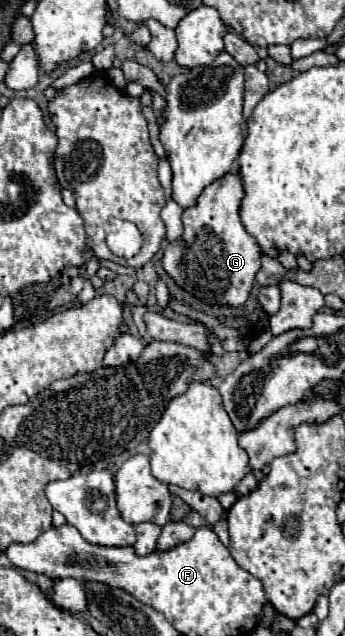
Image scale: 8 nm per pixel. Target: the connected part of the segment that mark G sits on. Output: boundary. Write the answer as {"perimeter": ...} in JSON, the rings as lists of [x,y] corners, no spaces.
{"perimeter":[[[229,172],[209,184],[197,200],[197,206],[183,212],[183,234],[167,244],[161,258],[163,270],[175,284],[209,306],[245,306],[255,284],[255,274],[261,268],[259,246],[241,226],[241,194],[241,178],[237,178],[237,172]]]}

